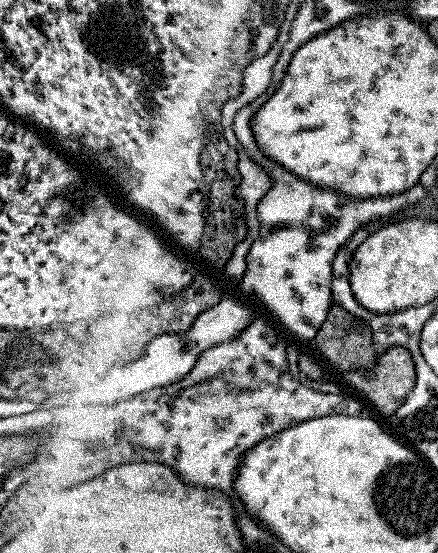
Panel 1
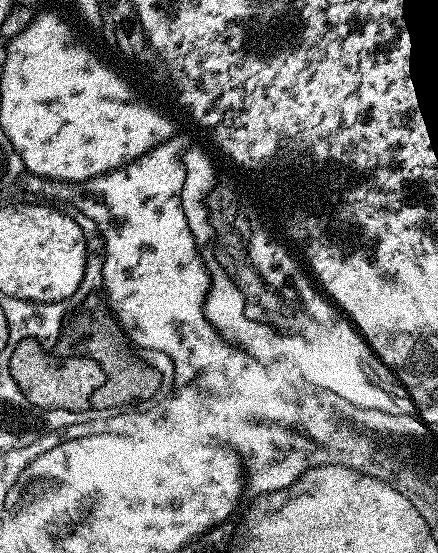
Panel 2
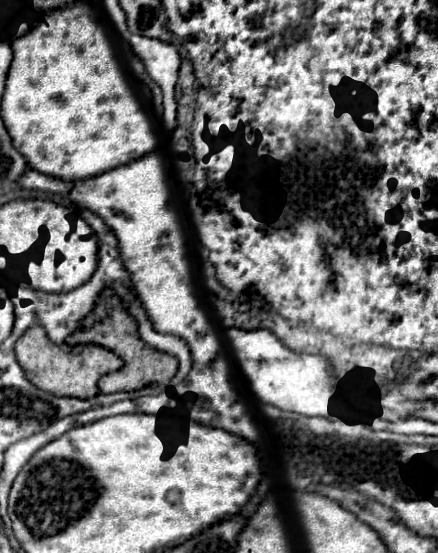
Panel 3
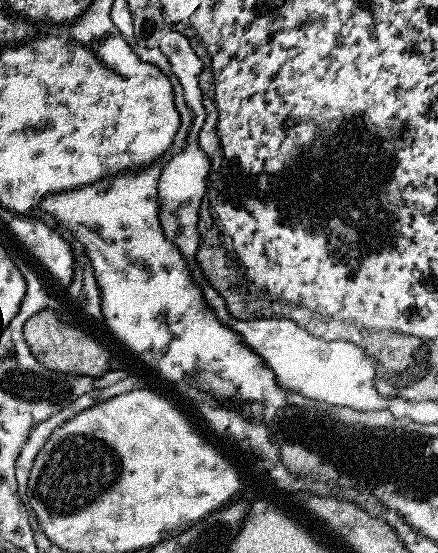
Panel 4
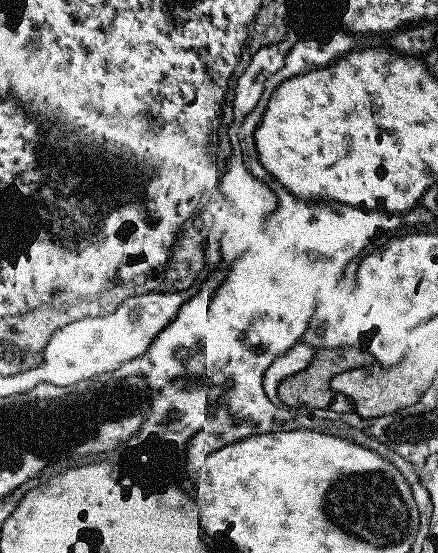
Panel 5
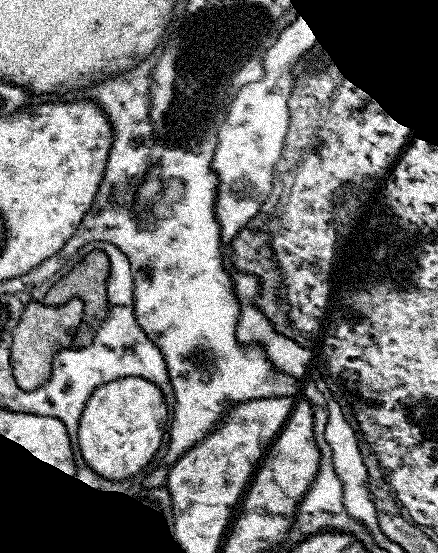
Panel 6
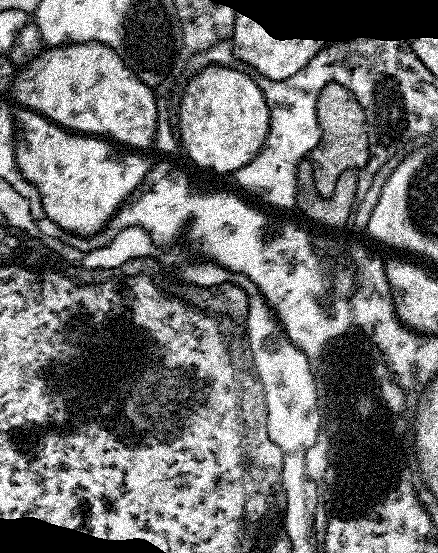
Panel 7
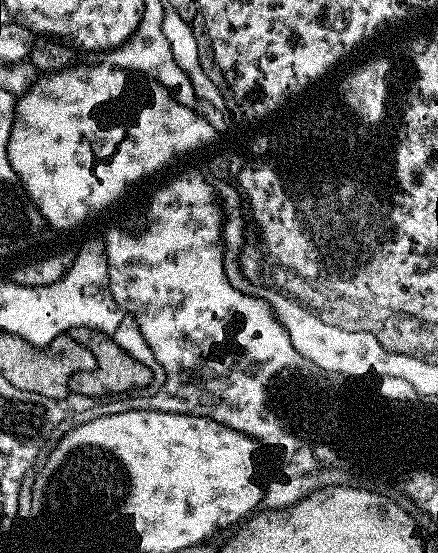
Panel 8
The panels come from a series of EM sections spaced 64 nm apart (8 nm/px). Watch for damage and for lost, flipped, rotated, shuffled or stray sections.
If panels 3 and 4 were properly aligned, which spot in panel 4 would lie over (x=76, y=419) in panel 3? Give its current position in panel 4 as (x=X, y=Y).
(x=89, y=396)

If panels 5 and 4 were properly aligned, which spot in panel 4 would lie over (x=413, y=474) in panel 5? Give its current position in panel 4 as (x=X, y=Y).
(x=41, y=439)

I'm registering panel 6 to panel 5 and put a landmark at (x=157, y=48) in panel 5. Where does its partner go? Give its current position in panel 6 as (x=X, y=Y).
(x=407, y=371)

